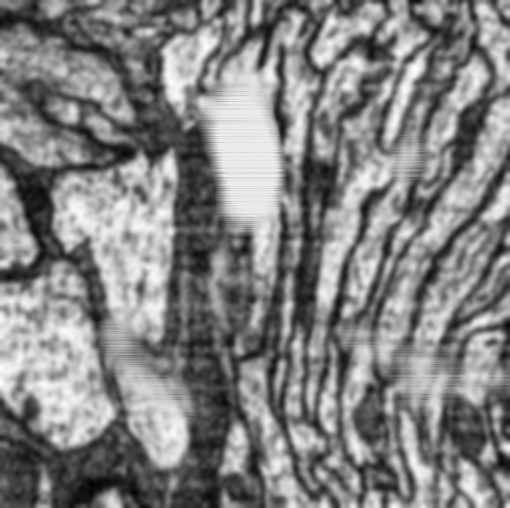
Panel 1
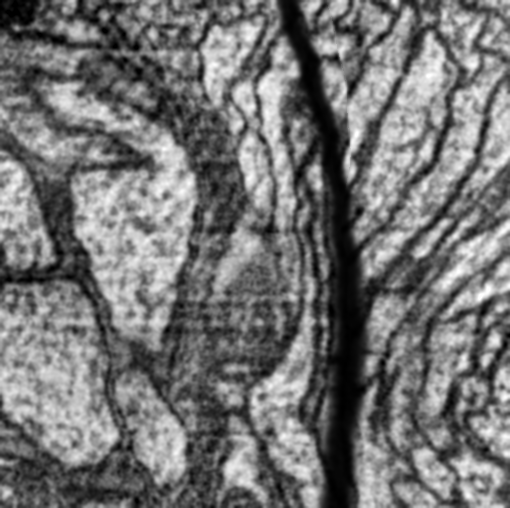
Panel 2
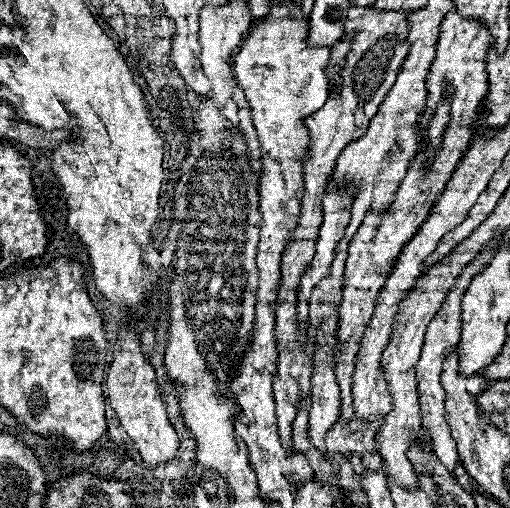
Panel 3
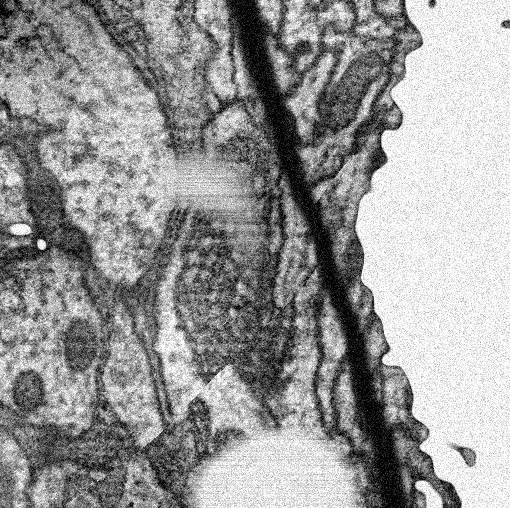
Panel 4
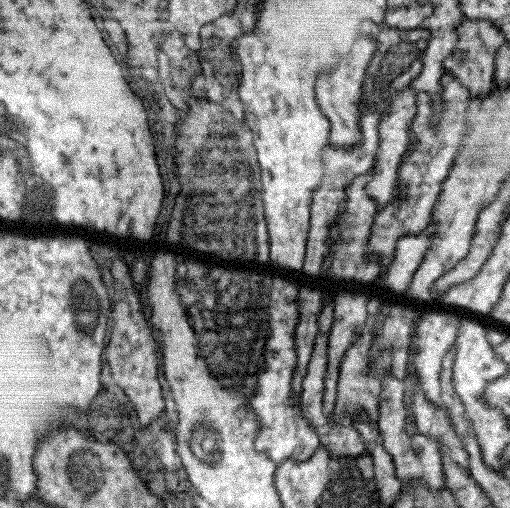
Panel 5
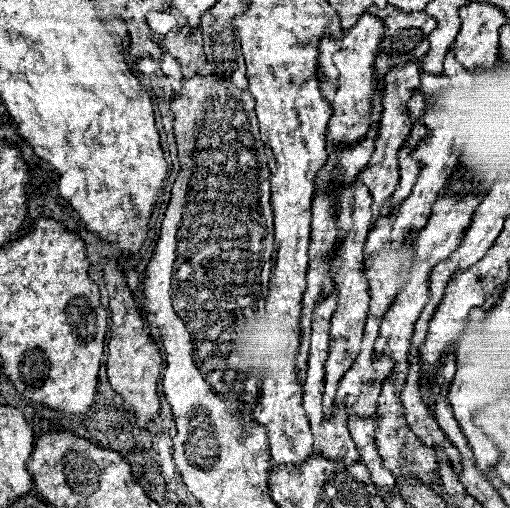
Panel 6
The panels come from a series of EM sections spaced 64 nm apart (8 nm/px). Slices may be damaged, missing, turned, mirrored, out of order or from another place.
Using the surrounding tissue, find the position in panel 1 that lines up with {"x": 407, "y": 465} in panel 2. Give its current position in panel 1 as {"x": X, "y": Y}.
{"x": 450, "y": 468}

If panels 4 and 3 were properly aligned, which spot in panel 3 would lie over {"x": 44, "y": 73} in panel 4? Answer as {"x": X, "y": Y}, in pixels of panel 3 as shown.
{"x": 35, "y": 50}

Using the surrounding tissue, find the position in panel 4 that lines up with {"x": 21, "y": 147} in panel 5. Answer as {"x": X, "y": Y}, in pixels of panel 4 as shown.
{"x": 24, "y": 143}

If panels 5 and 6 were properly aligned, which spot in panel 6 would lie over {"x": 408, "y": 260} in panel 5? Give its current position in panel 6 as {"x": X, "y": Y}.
{"x": 411, "y": 243}

